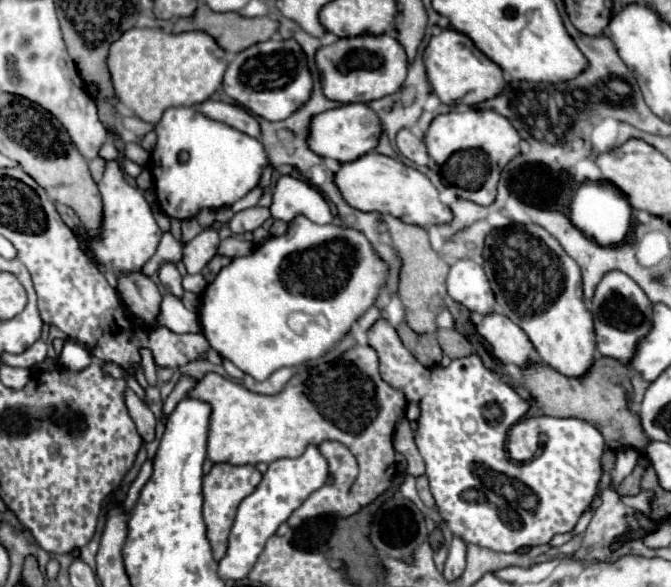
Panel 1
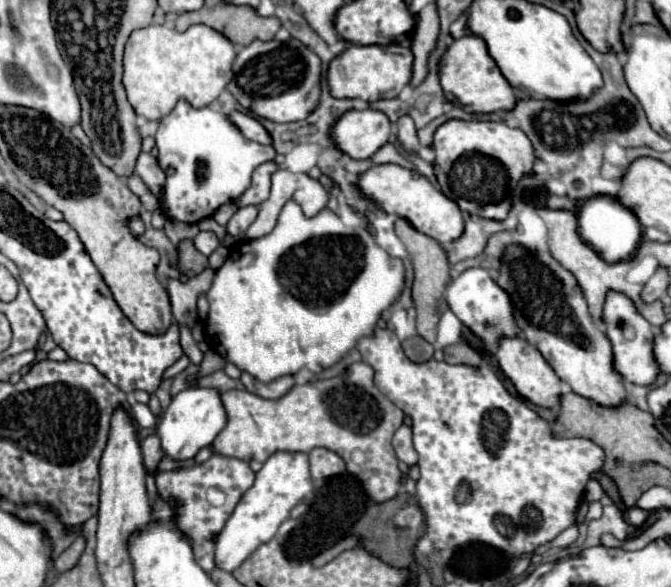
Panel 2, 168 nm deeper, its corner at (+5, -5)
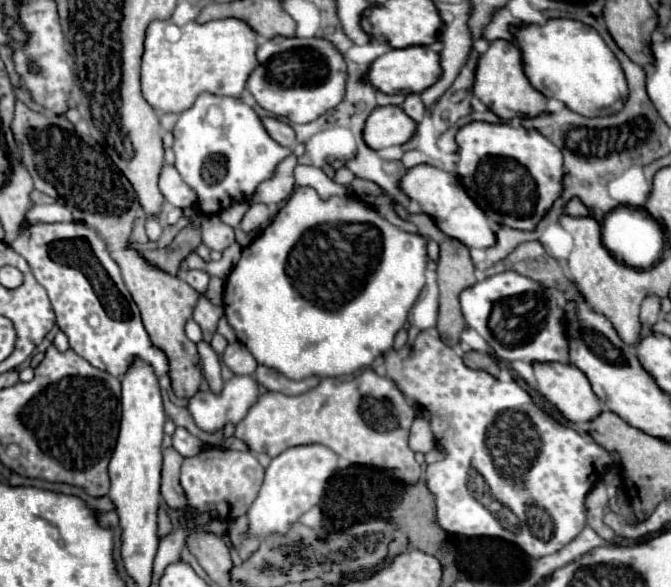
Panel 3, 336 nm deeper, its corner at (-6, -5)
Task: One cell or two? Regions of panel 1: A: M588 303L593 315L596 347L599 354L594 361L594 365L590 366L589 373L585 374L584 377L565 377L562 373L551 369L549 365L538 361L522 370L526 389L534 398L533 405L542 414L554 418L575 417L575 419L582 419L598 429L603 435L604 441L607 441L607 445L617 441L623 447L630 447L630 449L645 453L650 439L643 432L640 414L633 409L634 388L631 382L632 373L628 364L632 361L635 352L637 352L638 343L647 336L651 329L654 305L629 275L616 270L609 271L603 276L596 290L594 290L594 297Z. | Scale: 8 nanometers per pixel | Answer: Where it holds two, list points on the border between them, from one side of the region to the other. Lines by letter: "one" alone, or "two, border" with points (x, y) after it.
A: two, border (599, 355), (610, 356), (627, 364)

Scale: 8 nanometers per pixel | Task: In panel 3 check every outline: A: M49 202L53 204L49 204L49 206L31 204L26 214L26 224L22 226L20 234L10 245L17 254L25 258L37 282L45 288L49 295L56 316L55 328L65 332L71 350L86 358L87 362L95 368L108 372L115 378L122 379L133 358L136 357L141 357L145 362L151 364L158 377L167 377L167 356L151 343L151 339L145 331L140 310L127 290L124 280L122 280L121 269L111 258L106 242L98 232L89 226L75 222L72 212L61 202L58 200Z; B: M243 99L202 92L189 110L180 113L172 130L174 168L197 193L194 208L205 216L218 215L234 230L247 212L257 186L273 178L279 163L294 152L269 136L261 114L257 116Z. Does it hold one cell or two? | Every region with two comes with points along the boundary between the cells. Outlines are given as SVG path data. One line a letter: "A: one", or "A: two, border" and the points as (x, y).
A: two, border (73, 221), (49, 223), (26, 223)
B: two, border (247, 202), (234, 201), (218, 214)

